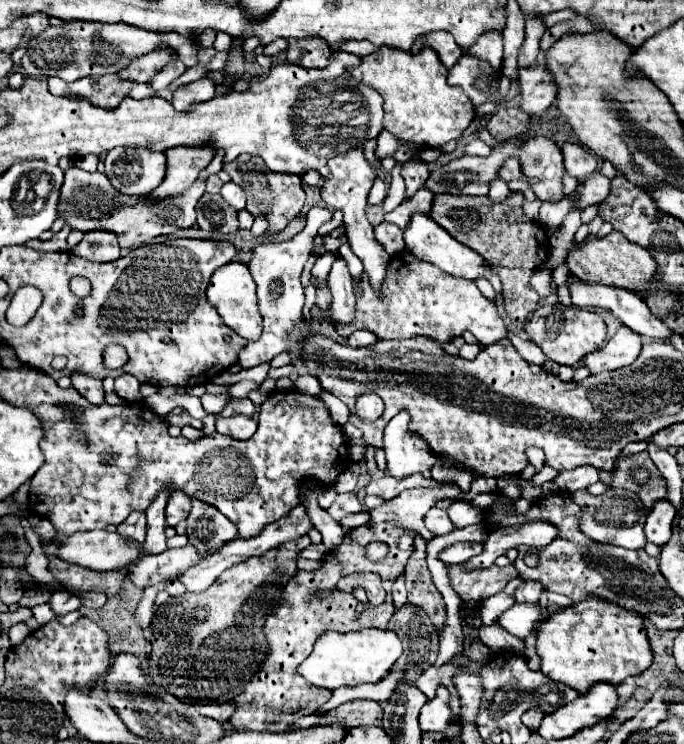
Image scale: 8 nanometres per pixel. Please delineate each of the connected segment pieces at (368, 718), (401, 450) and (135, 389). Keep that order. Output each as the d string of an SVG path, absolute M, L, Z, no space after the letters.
M352 700L330 710L320 724L330 724L332 720L344 720L348 728L352 726L382 726L382 706L376 700Z
M400 410L384 428L384 450L388 458L388 474L404 478L416 472L428 472L436 464L434 452L414 432L410 432L410 414Z
M122 374L122 376L118 376L118 378L116 378L114 392L116 392L118 396L122 396L124 400L128 400L128 402L142 400L140 382L138 382L138 378L134 378L132 374Z

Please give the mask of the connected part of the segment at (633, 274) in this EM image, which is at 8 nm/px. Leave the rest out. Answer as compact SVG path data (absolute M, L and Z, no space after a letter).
M612 230L608 236L588 236L582 242L572 242L572 248L568 252L568 268L576 278L582 280L600 280L602 284L616 284L622 288L628 288L636 294L642 294L648 288L648 280L656 272L656 262L648 254L646 248L628 242L618 230Z

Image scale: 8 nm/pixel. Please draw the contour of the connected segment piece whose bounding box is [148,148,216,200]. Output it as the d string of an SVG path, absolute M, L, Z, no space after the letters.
M170 148L164 154L168 160L166 176L160 188L148 194L150 200L166 200L188 190L198 178L198 172L212 160L216 152L212 152L212 148Z

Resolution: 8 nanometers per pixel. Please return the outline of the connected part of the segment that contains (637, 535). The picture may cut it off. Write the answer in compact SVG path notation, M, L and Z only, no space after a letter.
M608 488L600 496L590 496L586 490L578 490L572 494L574 502L584 508L584 520L580 520L580 530L592 540L604 540L610 544L620 544L624 548L644 548L646 534L644 534L644 520L646 508L636 492L628 492L624 488Z

